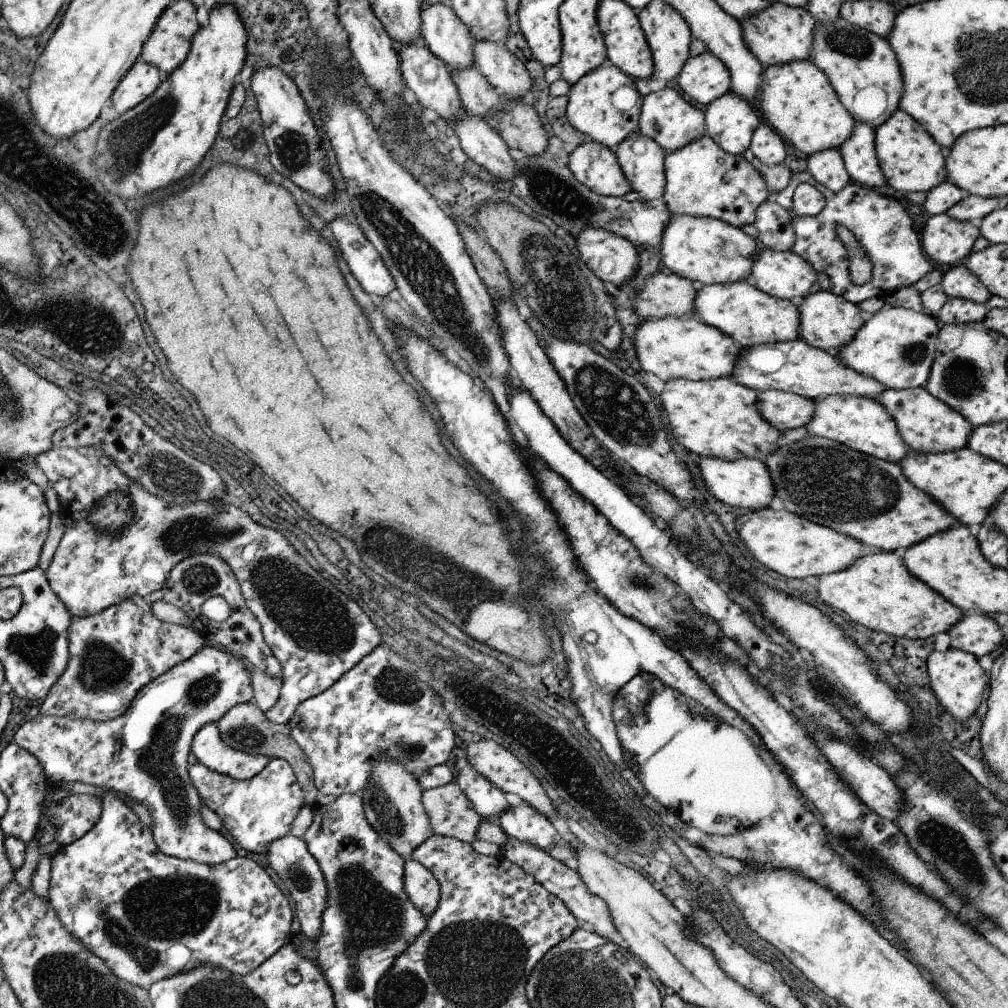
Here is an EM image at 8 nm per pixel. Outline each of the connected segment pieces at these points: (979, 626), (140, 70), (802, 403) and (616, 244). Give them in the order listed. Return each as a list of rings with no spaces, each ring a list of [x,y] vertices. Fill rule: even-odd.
[[[984,613],[964,615],[947,633],[952,648],[972,653],[978,658],[996,651],[1004,642],[998,623]]]
[[[142,59],[136,61],[130,72],[120,81],[114,96],[111,97],[112,106],[114,106],[113,112],[121,115],[134,109],[135,106],[154,94],[161,84],[158,68]]]
[[[778,389],[758,392],[756,408],[770,426],[780,431],[808,426],[815,411],[815,400]]]
[[[584,228],[576,238],[576,248],[586,266],[615,288],[622,288],[636,276],[640,253],[624,237],[602,228]]]

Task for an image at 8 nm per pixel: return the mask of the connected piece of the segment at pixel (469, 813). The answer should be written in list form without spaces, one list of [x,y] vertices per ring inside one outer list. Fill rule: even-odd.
[[[455,780],[423,791],[422,804],[434,834],[458,838],[468,844],[476,840],[481,816]]]

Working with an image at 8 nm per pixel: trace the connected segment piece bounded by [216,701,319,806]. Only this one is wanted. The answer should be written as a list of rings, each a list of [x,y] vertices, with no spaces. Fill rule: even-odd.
[[[253,701],[240,703],[228,710],[216,722],[216,726],[219,727],[219,733],[224,742],[237,751],[244,751],[248,754],[266,754],[270,759],[287,759],[294,768],[295,776],[305,792],[307,804],[314,806],[319,793],[319,789],[315,785],[314,768],[308,761],[307,755],[304,754],[303,747],[292,738],[291,726],[273,723],[267,715],[262,714],[260,706]]]

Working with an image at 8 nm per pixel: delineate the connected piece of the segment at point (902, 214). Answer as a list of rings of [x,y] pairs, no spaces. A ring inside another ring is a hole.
[[[807,171],[792,173],[790,184],[782,192],[775,194],[772,200],[782,208],[792,210],[794,191],[799,184],[804,183],[820,190],[825,196],[826,204],[816,216],[796,216],[796,214],[792,216],[792,226],[796,234],[792,251],[816,270],[819,290],[837,294],[859,305],[864,300],[874,297],[885,299],[899,288],[913,286],[934,269],[916,235],[917,232],[912,229],[912,218],[898,201],[898,195],[890,190],[868,188],[853,181],[848,182],[840,192],[832,192]],[[838,226],[844,226],[854,234],[872,262],[872,278],[862,286],[852,282],[850,260],[846,246],[836,232]]]

